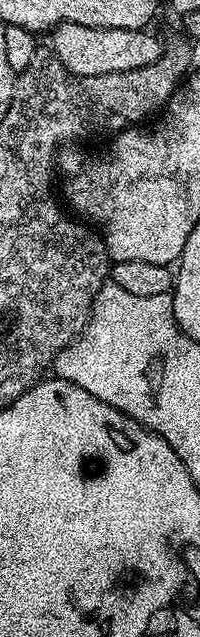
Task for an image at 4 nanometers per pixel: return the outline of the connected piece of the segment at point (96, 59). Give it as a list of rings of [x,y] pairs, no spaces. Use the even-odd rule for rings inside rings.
[[[61,23],[49,32],[49,50],[68,69],[71,75],[100,77],[104,73],[128,73],[128,69],[144,69],[162,55],[161,43],[150,29],[104,29],[103,27],[80,26],[75,23]]]

